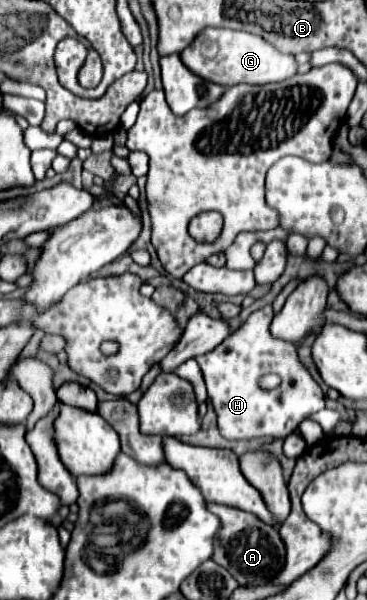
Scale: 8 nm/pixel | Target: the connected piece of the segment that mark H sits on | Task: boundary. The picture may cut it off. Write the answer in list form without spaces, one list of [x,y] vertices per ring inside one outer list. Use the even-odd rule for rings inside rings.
[[[265,306],[257,312],[253,312],[225,342],[221,342],[215,350],[197,356],[197,364],[201,368],[205,386],[207,386],[207,394],[209,400],[215,408],[217,414],[217,422],[219,422],[219,430],[227,440],[251,440],[251,438],[259,438],[259,436],[275,436],[275,438],[285,438],[289,436],[299,422],[302,422],[319,412],[321,408],[325,408],[325,396],[323,390],[319,388],[319,384],[311,378],[311,374],[307,372],[307,368],[299,362],[297,356],[297,348],[293,344],[285,344],[283,340],[273,340],[271,332],[269,332],[269,324],[273,320],[273,310],[271,306]],[[265,374],[277,374],[281,378],[281,386],[275,390],[261,390],[257,386],[259,378]]]

